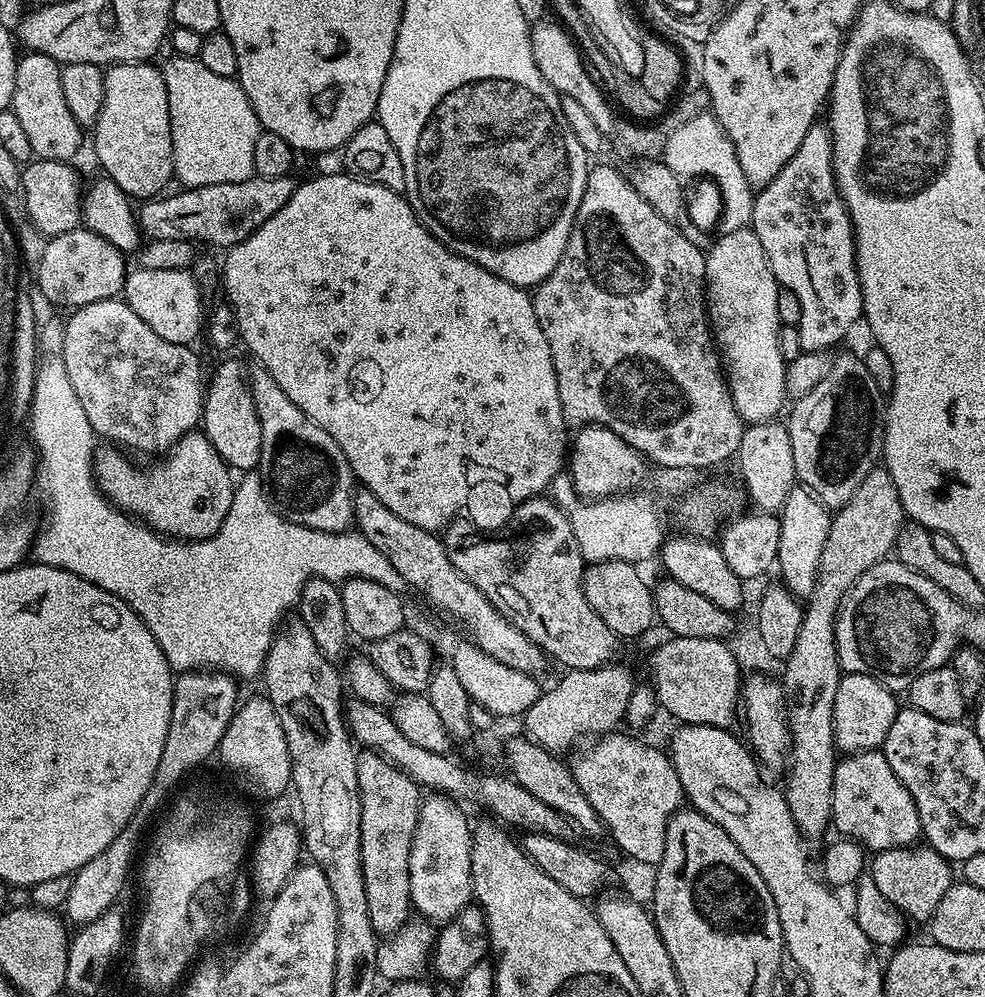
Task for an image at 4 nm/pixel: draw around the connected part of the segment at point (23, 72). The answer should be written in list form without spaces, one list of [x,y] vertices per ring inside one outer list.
[[[29,51],[21,55],[16,62],[14,74],[14,98],[11,111],[18,114],[18,122],[26,129],[26,139],[30,141],[30,150],[37,160],[75,161],[80,152],[80,143],[85,143],[86,132],[66,106],[62,95],[61,65],[44,53]]]

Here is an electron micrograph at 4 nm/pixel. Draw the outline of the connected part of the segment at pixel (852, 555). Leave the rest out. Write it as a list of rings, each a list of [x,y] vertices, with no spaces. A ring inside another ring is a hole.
[[[883,466],[872,468],[870,474],[862,478],[850,502],[846,502],[844,507],[832,516],[830,534],[826,538],[826,546],[822,546],[822,558],[818,562],[816,585],[812,595],[807,597],[803,605],[801,628],[798,630],[794,648],[782,664],[784,705],[788,708],[788,729],[792,732],[790,767],[787,769],[787,772],[789,771],[788,785],[783,785],[782,791],[790,806],[790,814],[805,837],[820,836],[824,832],[824,827],[832,824],[832,783],[838,763],[838,749],[834,734],[834,698],[838,694],[842,675],[842,669],[836,657],[836,616],[840,613],[840,606],[848,591],[856,585],[856,580],[862,578],[862,574],[870,570],[870,566],[885,559],[895,549],[896,539],[905,523],[904,507],[898,498],[898,490],[887,468]]]

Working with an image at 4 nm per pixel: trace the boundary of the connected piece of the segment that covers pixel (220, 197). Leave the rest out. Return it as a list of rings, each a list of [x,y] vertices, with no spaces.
[[[291,175],[257,176],[242,182],[226,182],[201,188],[184,188],[173,196],[161,195],[159,198],[145,200],[139,205],[138,219],[140,231],[152,240],[184,239],[191,242],[202,240],[206,246],[217,244],[223,250],[231,250],[236,244],[242,244],[254,230],[262,226],[294,194],[297,181]]]

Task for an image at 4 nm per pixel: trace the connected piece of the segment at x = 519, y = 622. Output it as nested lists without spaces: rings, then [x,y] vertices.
[[[543,495],[534,496],[531,500],[522,500],[512,511],[511,527],[507,529],[508,536],[480,536],[477,540],[468,540],[468,528],[461,522],[451,525],[452,540],[456,549],[451,549],[450,555],[454,566],[486,598],[501,612],[507,620],[526,638],[530,638],[549,657],[552,656],[568,670],[578,668],[600,668],[609,663],[616,652],[618,637],[615,632],[602,622],[602,618],[586,602],[584,593],[584,569],[586,562],[578,550],[578,538],[574,538],[574,530],[566,518],[566,514],[556,505],[556,501]]]

